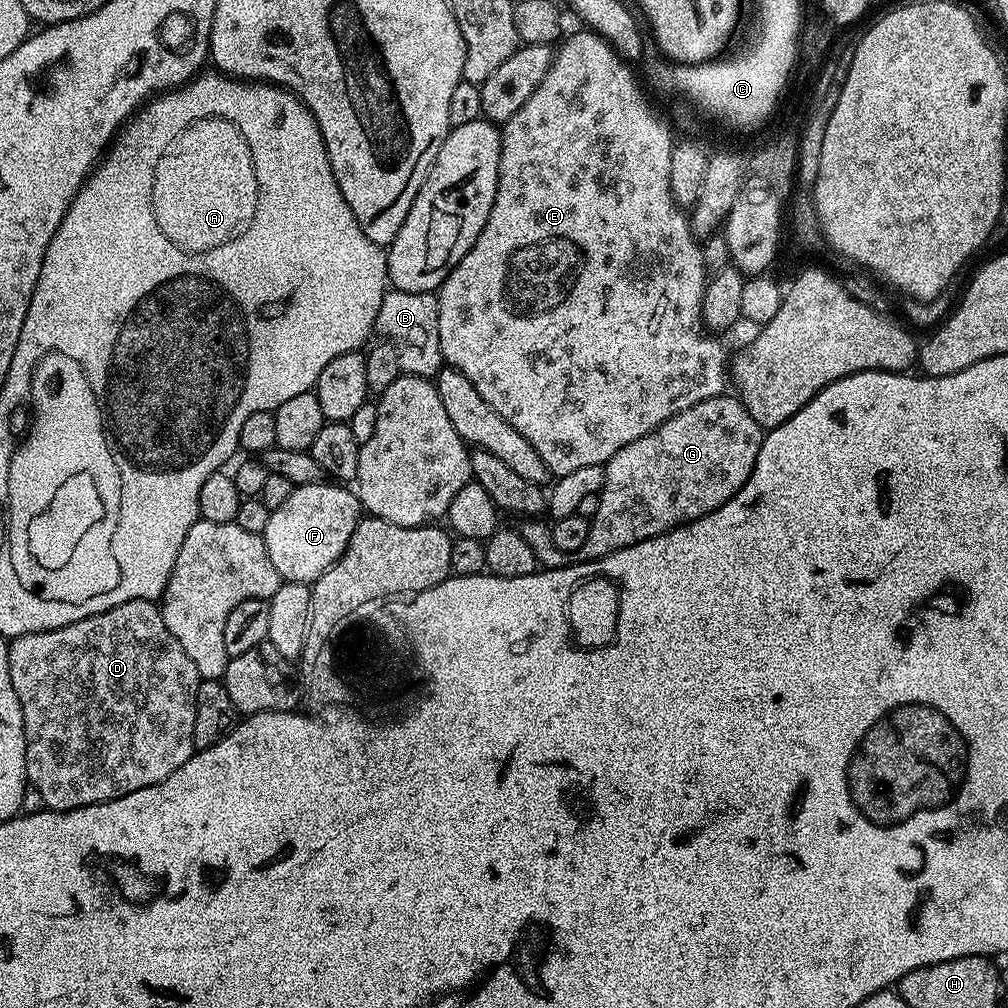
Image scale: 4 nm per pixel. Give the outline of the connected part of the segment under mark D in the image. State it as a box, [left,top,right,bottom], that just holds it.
[8,600,200,812]

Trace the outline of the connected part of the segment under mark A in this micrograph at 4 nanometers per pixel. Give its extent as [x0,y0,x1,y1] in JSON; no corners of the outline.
[152,117,257,252]

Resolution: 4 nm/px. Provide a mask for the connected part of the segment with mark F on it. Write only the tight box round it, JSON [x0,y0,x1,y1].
[262,483,360,585]

